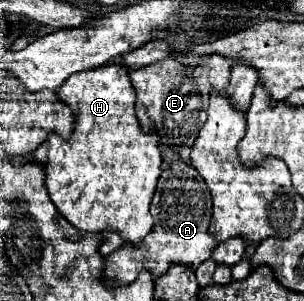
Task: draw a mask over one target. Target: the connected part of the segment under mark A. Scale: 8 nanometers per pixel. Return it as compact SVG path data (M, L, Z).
M175 161L163 169L157 181L157 193L151 203L151 215L155 219L153 229L139 245L123 245L107 257L105 277L113 285L135 281L141 269L149 269L153 277L159 277L169 269L171 263L185 263L197 269L197 265L207 261L217 247L215 237L209 233L211 193L191 163Z

